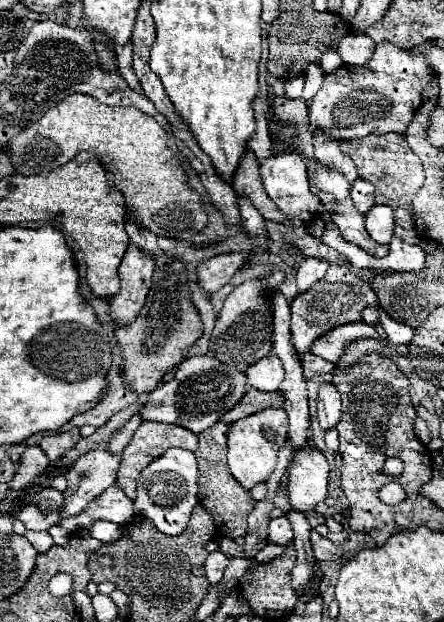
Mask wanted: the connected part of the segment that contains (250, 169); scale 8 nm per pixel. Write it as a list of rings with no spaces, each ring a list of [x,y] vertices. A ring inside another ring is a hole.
[[[247,150],[245,158],[241,160],[241,170],[237,170],[233,180],[235,180],[233,188],[235,188],[237,196],[249,198],[251,204],[261,212],[261,216],[265,220],[271,220],[271,222],[281,220],[283,214],[277,210],[277,206],[273,206],[273,202],[265,194],[263,182],[259,178],[259,164],[257,164],[257,158],[251,150]]]

